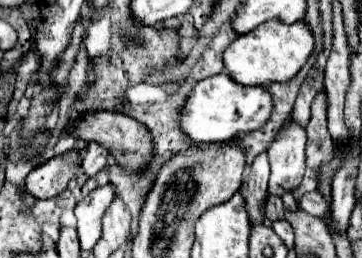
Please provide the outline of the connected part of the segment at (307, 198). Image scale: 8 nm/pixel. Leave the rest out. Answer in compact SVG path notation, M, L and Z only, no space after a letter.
M312 191L312 193L304 193L298 201L300 209L304 209L306 213L310 215L318 215L322 217L326 213L326 201L322 199L322 195L318 195L318 191Z

